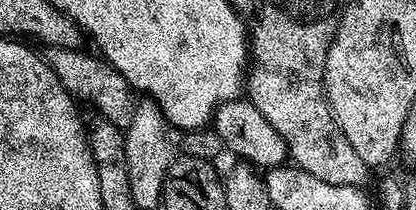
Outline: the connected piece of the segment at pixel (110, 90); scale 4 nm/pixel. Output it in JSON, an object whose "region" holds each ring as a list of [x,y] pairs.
{"region":[[[46,48],[43,56],[51,71],[55,71],[59,83],[63,83],[65,90],[82,106],[90,105],[96,116],[106,117],[111,123],[115,123],[115,127],[124,131],[127,127],[131,127],[135,91],[127,83],[127,79],[123,79],[123,75],[119,75],[119,71],[115,71],[115,67],[108,61],[97,55],[92,57],[85,52],[81,49]]]}

